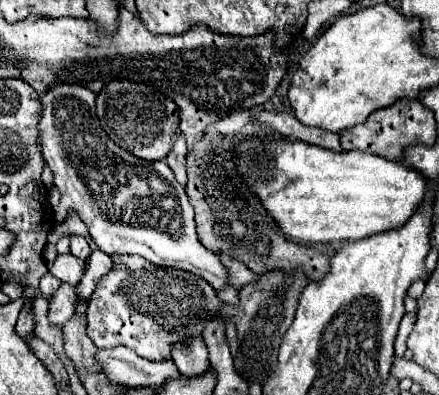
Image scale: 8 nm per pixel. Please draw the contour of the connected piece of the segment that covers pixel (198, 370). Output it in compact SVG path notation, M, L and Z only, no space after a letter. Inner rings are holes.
M189 340L185 344L173 344L173 362L183 376L197 376L209 368L207 346L203 340Z

